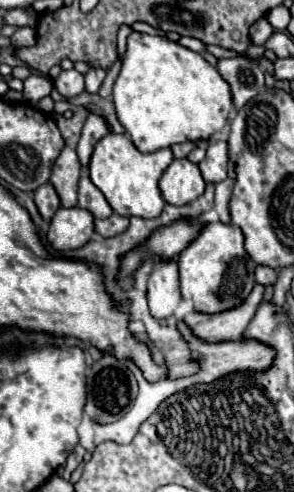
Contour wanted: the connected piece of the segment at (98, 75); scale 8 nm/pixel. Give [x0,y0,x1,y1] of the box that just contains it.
[85,69,105,93]

